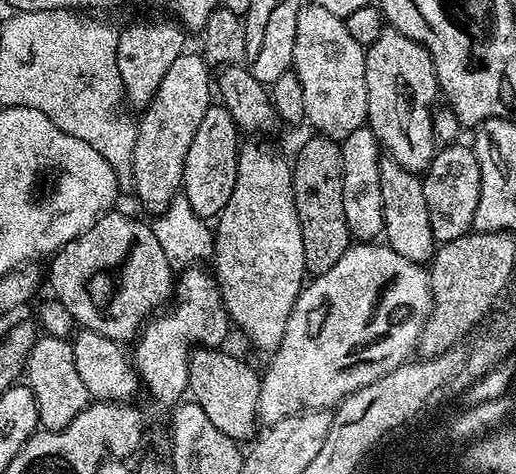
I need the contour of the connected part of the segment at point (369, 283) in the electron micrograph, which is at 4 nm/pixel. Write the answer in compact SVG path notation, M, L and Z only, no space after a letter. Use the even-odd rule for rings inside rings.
M383 243L352 244L328 273L314 276L300 291L281 345L260 378L258 422L268 427L307 409L332 408L357 389L379 380L414 354L430 311L430 276L420 264L406 261Z

